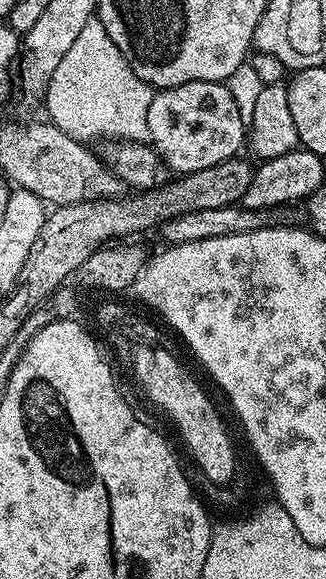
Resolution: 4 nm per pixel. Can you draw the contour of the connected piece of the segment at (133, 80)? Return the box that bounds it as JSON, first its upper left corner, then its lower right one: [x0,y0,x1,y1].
[43,17,155,143]

